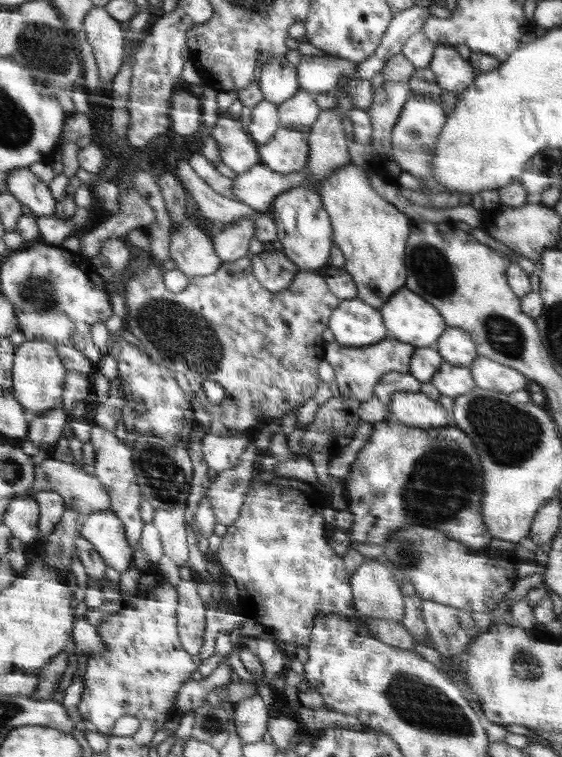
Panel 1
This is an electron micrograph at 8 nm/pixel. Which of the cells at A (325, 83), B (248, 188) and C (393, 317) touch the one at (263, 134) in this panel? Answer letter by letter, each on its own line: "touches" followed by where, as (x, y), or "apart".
A: apart
B: apart
C: apart

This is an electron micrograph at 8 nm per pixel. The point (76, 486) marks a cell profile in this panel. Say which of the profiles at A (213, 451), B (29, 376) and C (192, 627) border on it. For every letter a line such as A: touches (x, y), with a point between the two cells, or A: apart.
A: apart
B: apart
C: apart

